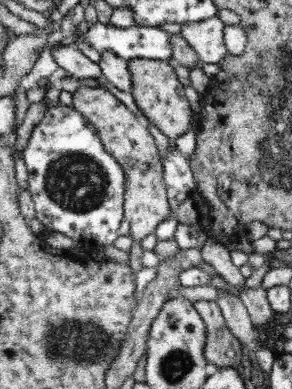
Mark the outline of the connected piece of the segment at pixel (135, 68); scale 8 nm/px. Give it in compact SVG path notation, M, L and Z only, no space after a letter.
M132 59L128 63L131 74L131 94L142 112L146 122L154 125L168 140L184 136L191 125L190 102L186 97L184 86L178 81L174 69L167 61L150 59Z

